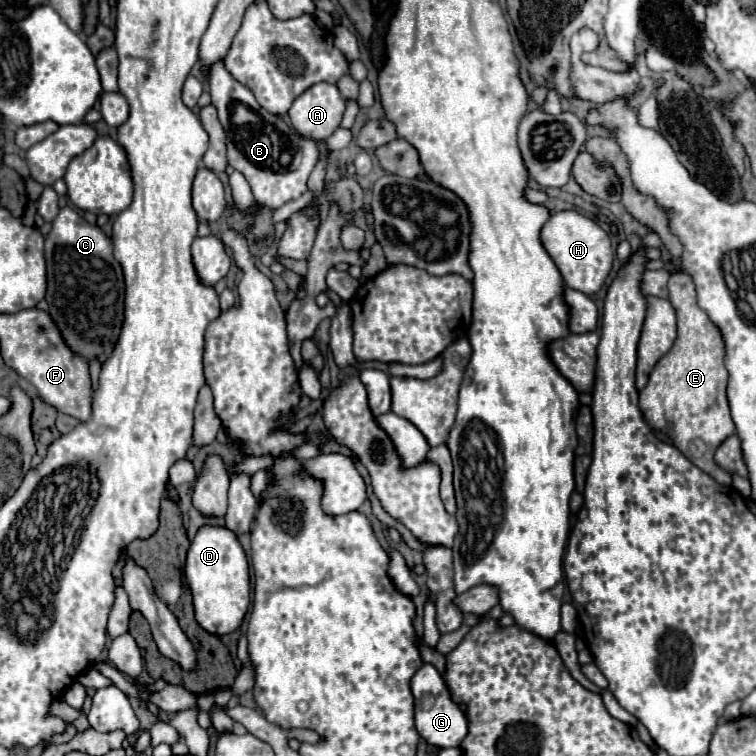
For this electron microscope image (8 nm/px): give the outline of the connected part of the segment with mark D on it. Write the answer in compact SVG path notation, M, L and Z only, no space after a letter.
M203 525L197 531L187 551L185 581L193 595L195 619L205 631L225 635L241 625L249 607L249 565L233 531L213 525Z

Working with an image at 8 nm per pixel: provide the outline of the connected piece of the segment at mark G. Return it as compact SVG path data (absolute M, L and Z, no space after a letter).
M423 663L421 669L411 679L411 691L415 697L415 725L417 725L419 735L429 745L435 745L441 749L459 747L467 735L467 717L465 717L463 709L459 705L455 705L455 701L451 699L449 687L445 685L439 671L433 665Z

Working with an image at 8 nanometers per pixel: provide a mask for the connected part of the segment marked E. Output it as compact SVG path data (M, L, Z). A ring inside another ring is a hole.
M675 273L669 277L669 301L677 313L677 339L675 339L673 347L669 349L669 353L663 355L661 361L653 367L645 389L639 391L639 407L651 429L665 433L673 441L673 445L677 449L681 449L681 453L685 453L685 457L689 457L689 461L693 461L701 471L709 473L719 485L729 487L731 475L727 471L721 471L721 467L713 461L717 447L735 433L735 423L731 419L727 395L725 395L727 369L723 365L723 339L721 339L719 329L697 307L697 293L695 293L693 281L687 273ZM697 443L705 445L703 453L701 453L701 447L695 447Z

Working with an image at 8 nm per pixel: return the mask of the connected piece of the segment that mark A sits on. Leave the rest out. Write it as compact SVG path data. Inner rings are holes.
M329 83L311 85L297 97L289 109L291 125L303 135L317 141L327 139L341 123L345 99L339 89Z

